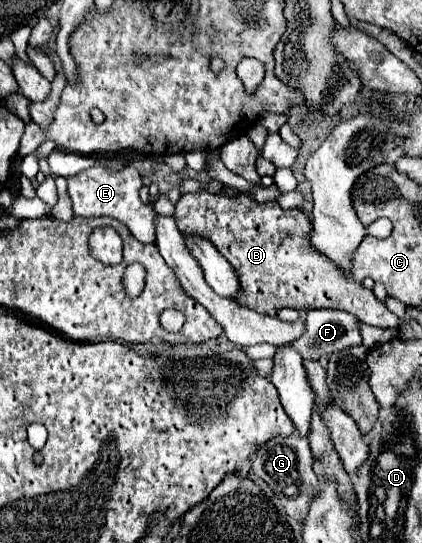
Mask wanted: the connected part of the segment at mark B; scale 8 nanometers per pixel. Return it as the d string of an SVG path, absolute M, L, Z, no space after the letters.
M195 191L183 193L181 201L175 205L173 217L177 221L177 227L181 233L187 233L187 235L194 233L211 239L211 243L217 247L217 251L229 259L229 263L233 265L233 269L239 277L241 293L239 293L237 301L243 307L249 307L257 313L271 315L271 317L275 317L277 311L283 307L293 307L297 311L343 309L343 311L349 311L351 315L355 315L361 323L375 325L375 327L399 327L403 323L399 317L395 317L385 307L385 303L377 301L369 289L365 289L361 283L353 281L351 277L343 275L343 271L339 271L331 261L327 261L325 255L321 255L313 249L313 245L309 241L311 223L301 209L281 209L277 205L277 201L267 201L267 203L259 205L245 195L227 197L227 195L211 195L211 193Z

